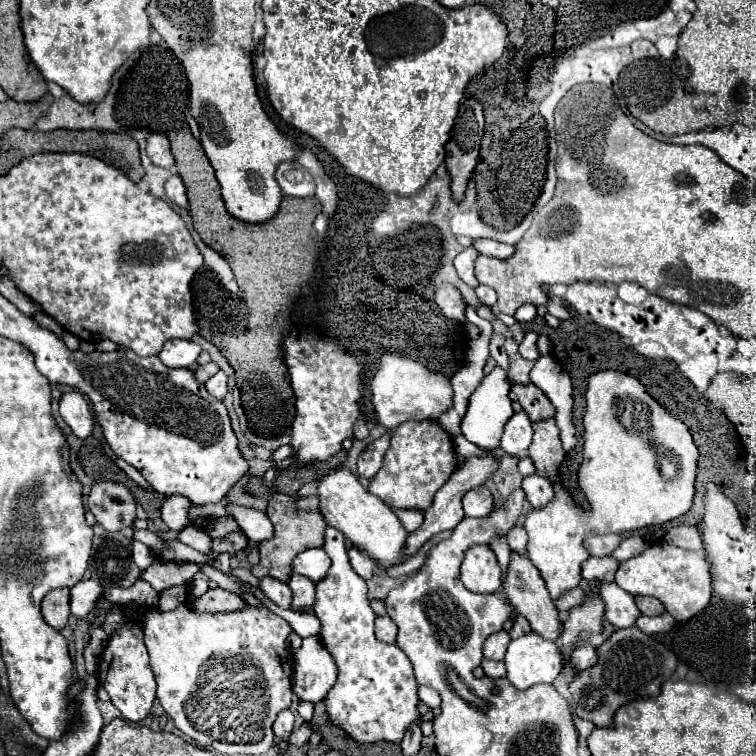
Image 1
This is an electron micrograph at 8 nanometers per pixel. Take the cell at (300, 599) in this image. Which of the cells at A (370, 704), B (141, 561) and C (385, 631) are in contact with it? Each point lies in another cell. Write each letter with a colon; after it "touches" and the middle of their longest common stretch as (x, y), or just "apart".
A: touches (314, 594)
B: apart
C: apart

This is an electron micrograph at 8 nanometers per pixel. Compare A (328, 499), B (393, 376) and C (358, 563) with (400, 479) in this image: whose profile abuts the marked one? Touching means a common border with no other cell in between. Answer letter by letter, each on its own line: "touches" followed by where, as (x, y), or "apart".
A: touches (379, 497)
B: touches (413, 419)
C: apart

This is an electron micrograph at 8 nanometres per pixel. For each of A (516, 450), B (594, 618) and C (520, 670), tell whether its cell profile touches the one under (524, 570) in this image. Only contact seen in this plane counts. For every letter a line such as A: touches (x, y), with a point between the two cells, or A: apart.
A: apart
B: touches (560, 631)
C: touches (542, 638)

